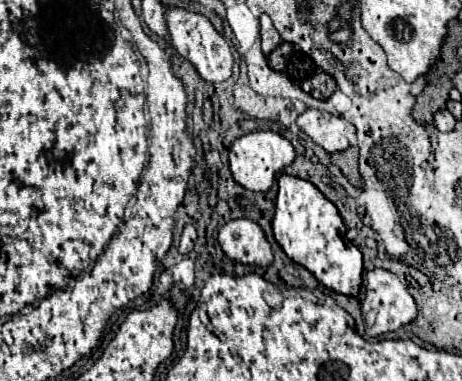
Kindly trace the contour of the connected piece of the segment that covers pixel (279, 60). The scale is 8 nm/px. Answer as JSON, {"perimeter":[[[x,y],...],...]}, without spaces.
{"perimeter":[[[281,43],[271,55],[269,55],[269,67],[275,69],[275,71],[283,71],[285,65],[287,65],[287,57],[291,55],[293,47],[291,43]]]}

